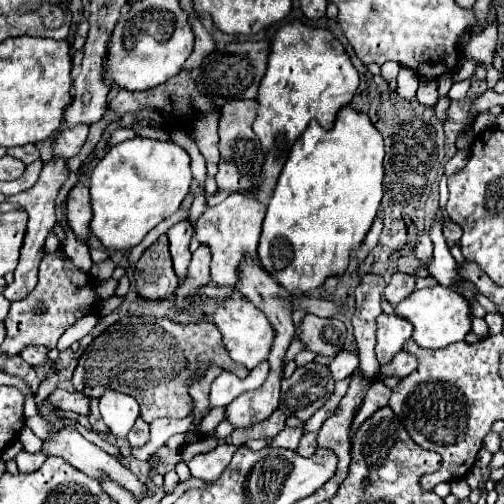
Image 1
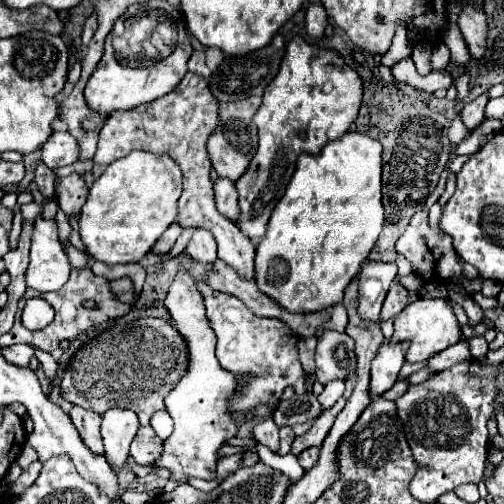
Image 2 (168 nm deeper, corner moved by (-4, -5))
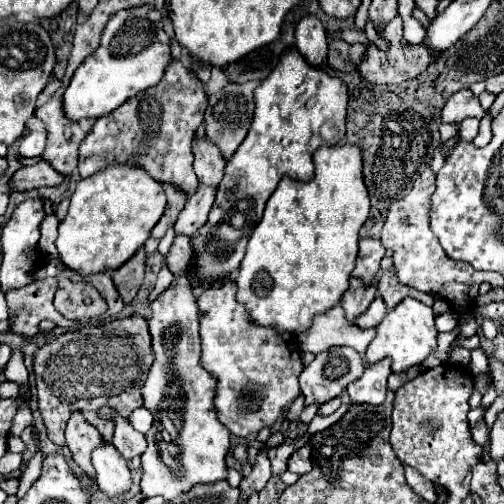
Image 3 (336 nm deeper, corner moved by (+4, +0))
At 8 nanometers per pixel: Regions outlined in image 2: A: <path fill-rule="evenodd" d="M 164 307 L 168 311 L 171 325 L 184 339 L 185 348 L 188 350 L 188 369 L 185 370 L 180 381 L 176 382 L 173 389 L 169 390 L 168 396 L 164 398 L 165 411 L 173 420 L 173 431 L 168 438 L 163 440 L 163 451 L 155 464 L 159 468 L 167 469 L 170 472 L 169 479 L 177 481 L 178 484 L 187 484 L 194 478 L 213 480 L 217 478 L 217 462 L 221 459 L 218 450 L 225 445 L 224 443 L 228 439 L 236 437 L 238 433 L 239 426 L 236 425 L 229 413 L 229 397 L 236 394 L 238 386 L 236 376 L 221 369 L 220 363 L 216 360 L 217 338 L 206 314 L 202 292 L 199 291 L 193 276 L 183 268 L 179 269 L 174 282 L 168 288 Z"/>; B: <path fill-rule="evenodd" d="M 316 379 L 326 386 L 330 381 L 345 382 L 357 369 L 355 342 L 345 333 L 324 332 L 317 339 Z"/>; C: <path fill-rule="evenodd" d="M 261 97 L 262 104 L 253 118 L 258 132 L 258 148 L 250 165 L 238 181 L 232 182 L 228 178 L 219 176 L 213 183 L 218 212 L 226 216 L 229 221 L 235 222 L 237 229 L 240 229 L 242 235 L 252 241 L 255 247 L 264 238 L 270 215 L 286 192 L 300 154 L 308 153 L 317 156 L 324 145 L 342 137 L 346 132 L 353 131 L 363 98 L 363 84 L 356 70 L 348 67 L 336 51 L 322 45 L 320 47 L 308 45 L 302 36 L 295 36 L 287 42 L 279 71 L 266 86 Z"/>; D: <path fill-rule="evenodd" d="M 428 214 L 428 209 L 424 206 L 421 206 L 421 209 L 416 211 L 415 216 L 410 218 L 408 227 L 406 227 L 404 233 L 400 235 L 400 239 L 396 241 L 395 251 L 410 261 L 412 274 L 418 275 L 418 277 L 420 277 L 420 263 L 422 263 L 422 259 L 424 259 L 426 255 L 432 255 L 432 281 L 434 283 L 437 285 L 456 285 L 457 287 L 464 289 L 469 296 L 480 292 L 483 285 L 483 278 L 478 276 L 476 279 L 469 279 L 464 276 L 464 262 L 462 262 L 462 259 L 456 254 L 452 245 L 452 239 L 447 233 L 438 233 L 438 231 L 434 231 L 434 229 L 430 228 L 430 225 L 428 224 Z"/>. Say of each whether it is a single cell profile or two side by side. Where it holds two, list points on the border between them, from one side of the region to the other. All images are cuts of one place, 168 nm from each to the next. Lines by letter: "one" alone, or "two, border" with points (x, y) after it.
A: one
B: one
C: two, border (235, 182), (238, 208), (235, 221)
D: one

